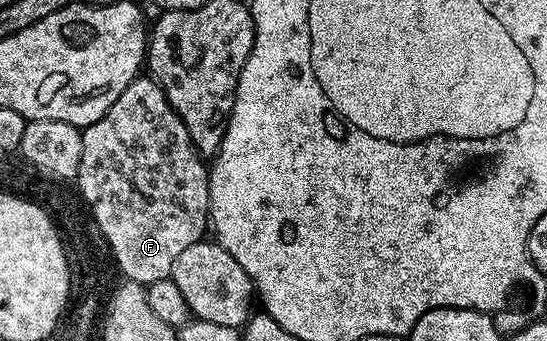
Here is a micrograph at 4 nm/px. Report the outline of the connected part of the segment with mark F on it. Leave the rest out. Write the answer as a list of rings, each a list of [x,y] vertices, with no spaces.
[[[138,77],[131,81],[131,85],[127,85],[127,89],[123,89],[123,93],[119,93],[115,105],[111,105],[111,109],[107,109],[107,113],[103,113],[103,117],[99,117],[99,121],[95,121],[91,126],[82,130],[81,136],[83,137],[83,157],[79,161],[79,173],[75,180],[75,187],[81,198],[85,200],[85,204],[91,209],[99,229],[105,235],[105,241],[109,245],[111,259],[116,270],[118,267],[125,274],[124,278],[126,280],[142,285],[170,278],[179,253],[183,253],[183,249],[187,249],[191,245],[202,242],[204,235],[201,234],[207,231],[211,223],[209,218],[210,168],[207,166],[206,160],[197,151],[196,145],[191,141],[191,133],[187,133],[187,125],[183,125],[179,113],[175,113],[175,109],[167,101],[163,89],[154,79]]]

